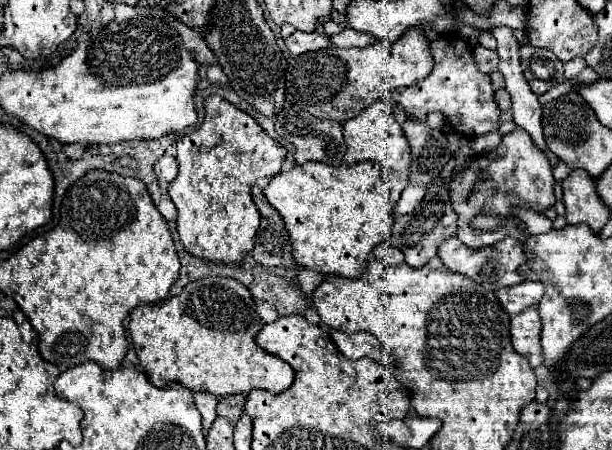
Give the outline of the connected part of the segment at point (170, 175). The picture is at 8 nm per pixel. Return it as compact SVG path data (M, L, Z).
M164 155L162 159L158 159L158 161L154 163L154 173L156 173L156 177L158 177L160 181L172 183L174 177L178 175L178 163L176 163L176 159L170 157L170 155Z

